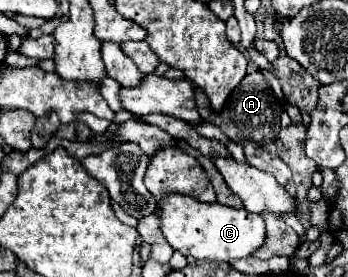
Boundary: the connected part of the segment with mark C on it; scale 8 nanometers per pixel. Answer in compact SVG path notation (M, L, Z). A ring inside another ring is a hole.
M165 193L161 205L155 209L161 221L161 233L167 243L185 257L207 259L207 261L231 261L251 257L255 249L265 241L265 223L257 213L245 209L233 209L221 203L203 203L189 195Z

